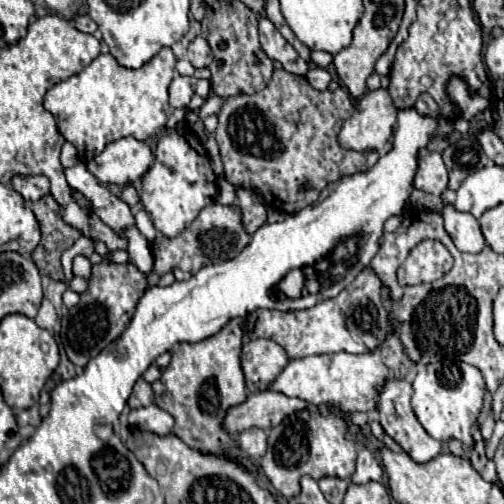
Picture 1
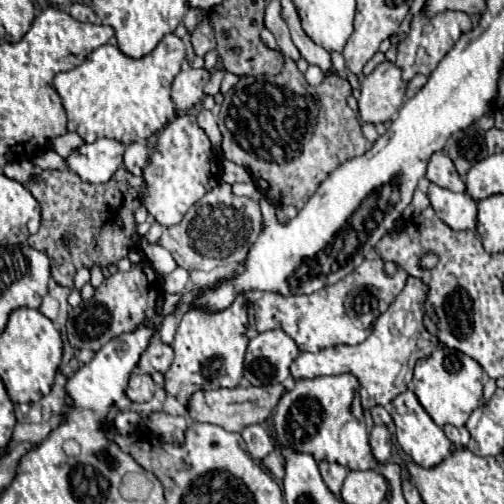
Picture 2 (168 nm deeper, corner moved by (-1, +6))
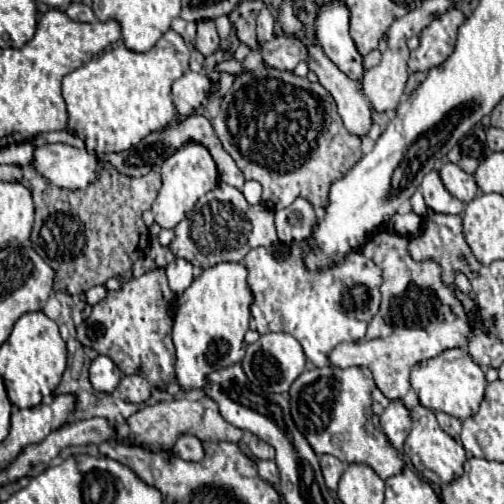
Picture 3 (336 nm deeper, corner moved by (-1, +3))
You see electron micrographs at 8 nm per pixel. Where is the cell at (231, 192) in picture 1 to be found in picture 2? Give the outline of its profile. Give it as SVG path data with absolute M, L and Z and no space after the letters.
M249 181L249 183L235 183L235 185L233 185L233 193L235 193L235 195L251 197L251 199L255 199L255 201L259 201L259 199L263 197L263 193L255 187L253 181Z

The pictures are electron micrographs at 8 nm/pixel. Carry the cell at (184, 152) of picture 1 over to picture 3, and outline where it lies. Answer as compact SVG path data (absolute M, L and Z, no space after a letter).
M187 142L185 146L175 150L163 162L161 176L163 176L163 186L161 186L161 190L153 202L153 208L151 208L155 214L155 222L161 228L175 228L187 216L187 212L195 206L195 202L201 196L205 196L205 192L213 190L219 182L215 160L211 158L209 150L199 142Z

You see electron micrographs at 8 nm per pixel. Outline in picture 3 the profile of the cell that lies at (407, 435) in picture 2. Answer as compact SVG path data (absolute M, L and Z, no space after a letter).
M415 404L415 406L409 406L409 414L411 414L411 432L403 444L403 452L411 458L413 466L419 470L419 474L439 486L449 484L453 478L461 476L463 462L467 458L461 442L453 440L449 434L445 434L441 430L433 410L429 410L421 404Z

